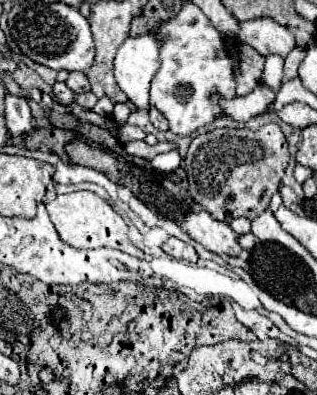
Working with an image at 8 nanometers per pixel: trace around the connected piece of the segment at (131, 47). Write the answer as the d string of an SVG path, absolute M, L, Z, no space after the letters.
M150 34L126 38L126 42L118 48L114 60L114 76L120 90L138 108L150 108L148 90L156 70L160 68L158 48L160 42Z

